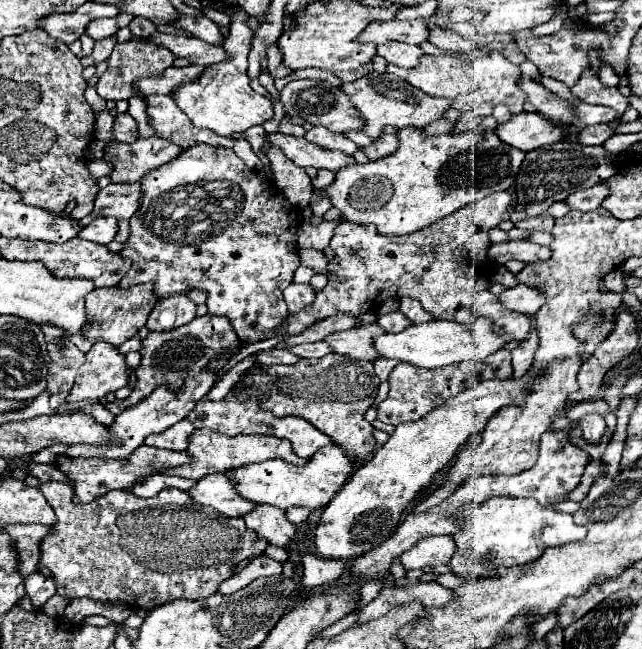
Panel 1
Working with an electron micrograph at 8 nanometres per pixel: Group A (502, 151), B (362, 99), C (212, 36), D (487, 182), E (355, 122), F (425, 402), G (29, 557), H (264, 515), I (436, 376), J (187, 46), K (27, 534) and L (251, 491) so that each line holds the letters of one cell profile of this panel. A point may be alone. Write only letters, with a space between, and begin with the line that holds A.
A D
B
C
E
F I
G K
H
J
L

